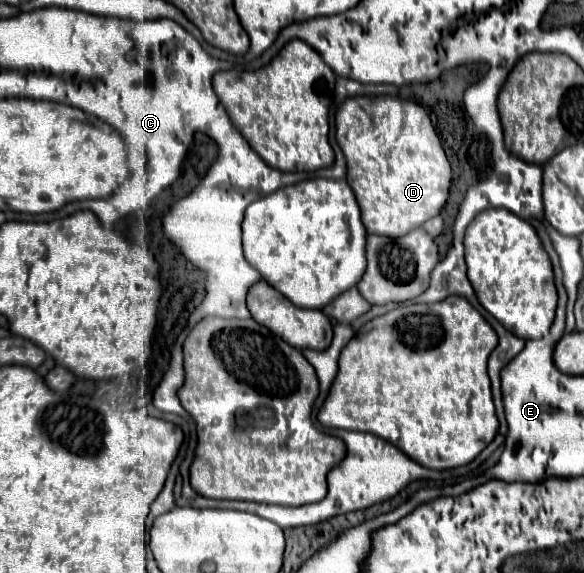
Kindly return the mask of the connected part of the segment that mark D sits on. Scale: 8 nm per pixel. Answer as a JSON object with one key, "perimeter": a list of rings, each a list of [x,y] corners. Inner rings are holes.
{"perimeter":[[[351,96],[347,98],[343,104],[339,104],[337,112],[335,112],[335,138],[337,138],[337,144],[341,146],[343,154],[345,154],[345,162],[347,162],[347,182],[357,198],[357,204],[359,204],[359,210],[361,210],[361,220],[363,220],[363,226],[367,230],[367,234],[383,234],[383,236],[403,236],[415,228],[419,228],[427,218],[433,218],[439,214],[439,210],[443,208],[443,204],[447,202],[447,196],[449,196],[449,184],[451,184],[451,166],[449,166],[449,160],[443,152],[443,146],[431,126],[431,120],[427,116],[427,112],[411,102],[411,100],[401,100],[401,98],[393,98],[393,96]]]}

